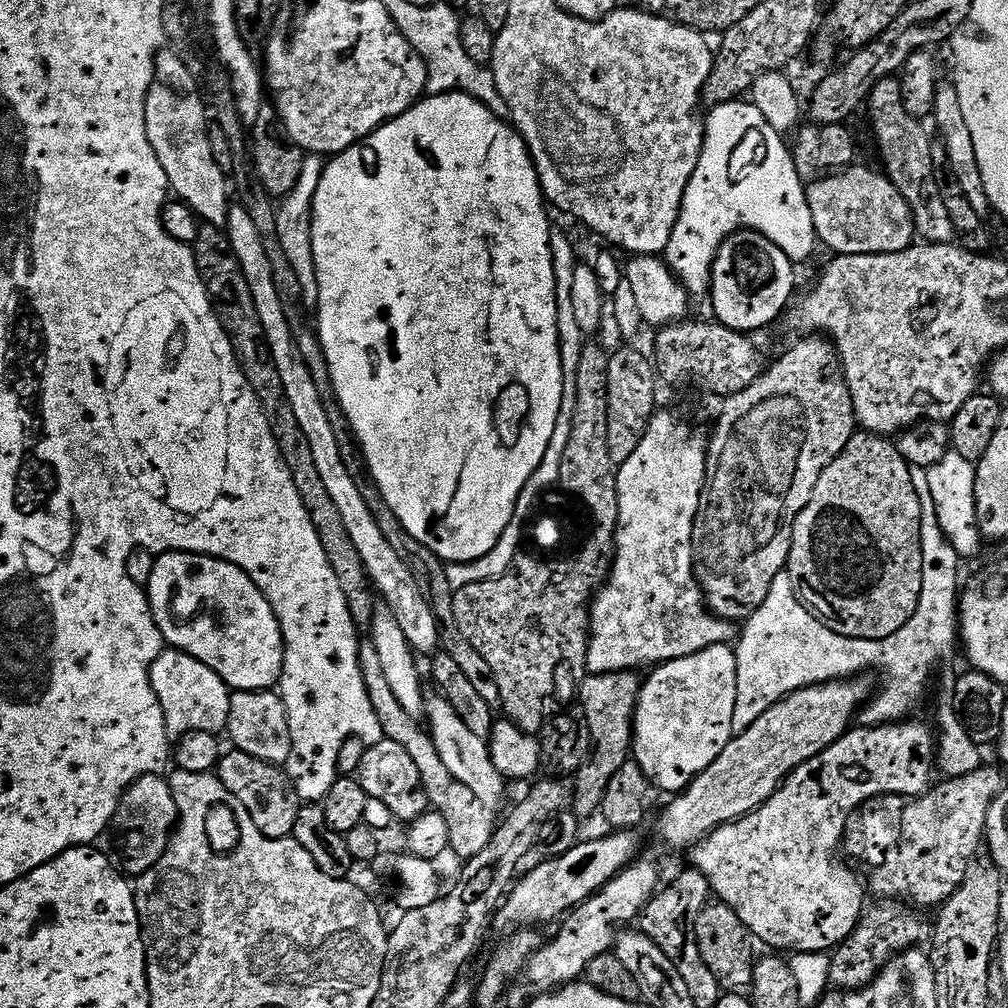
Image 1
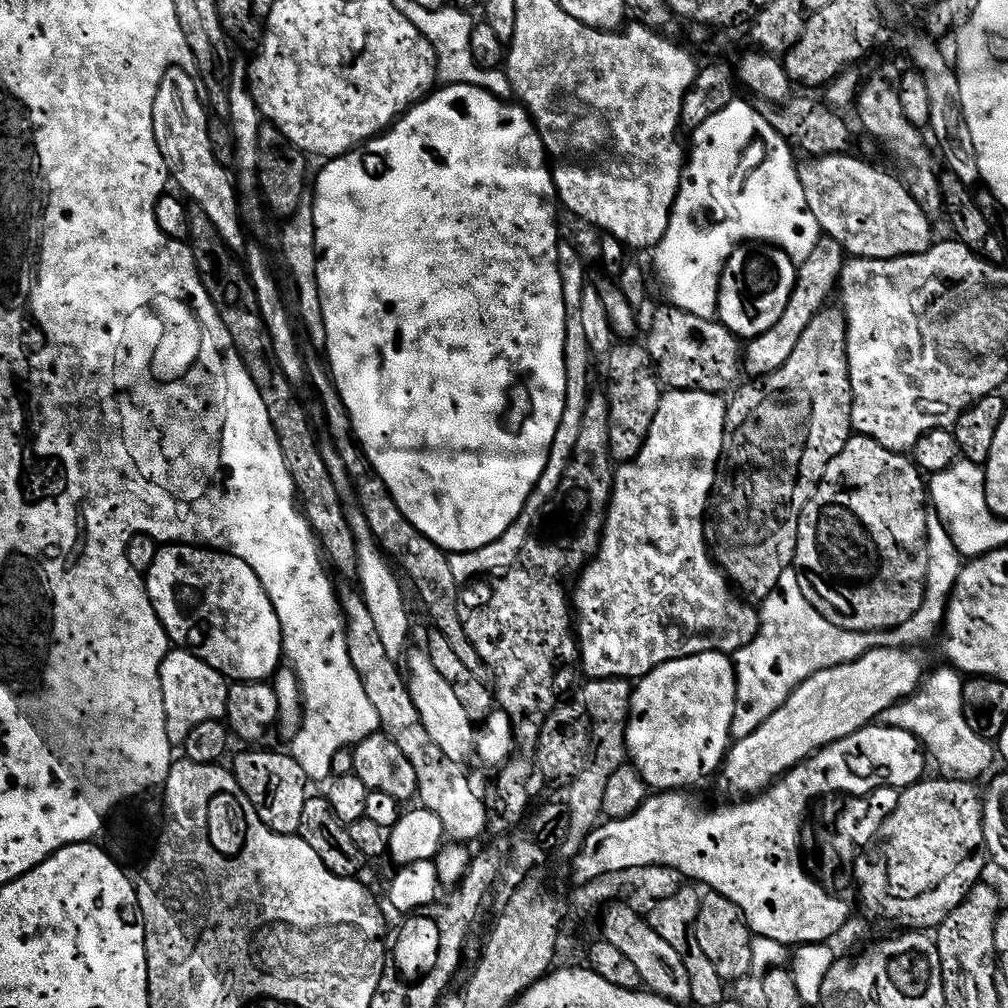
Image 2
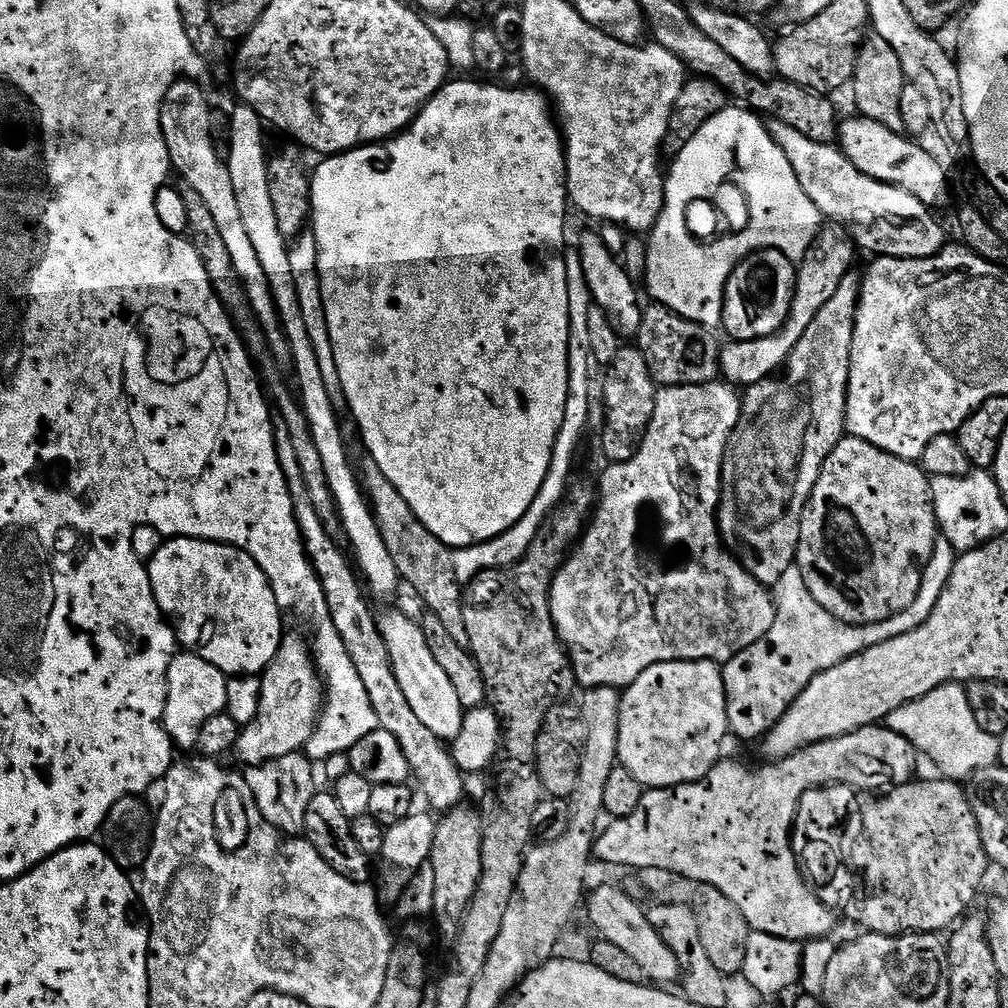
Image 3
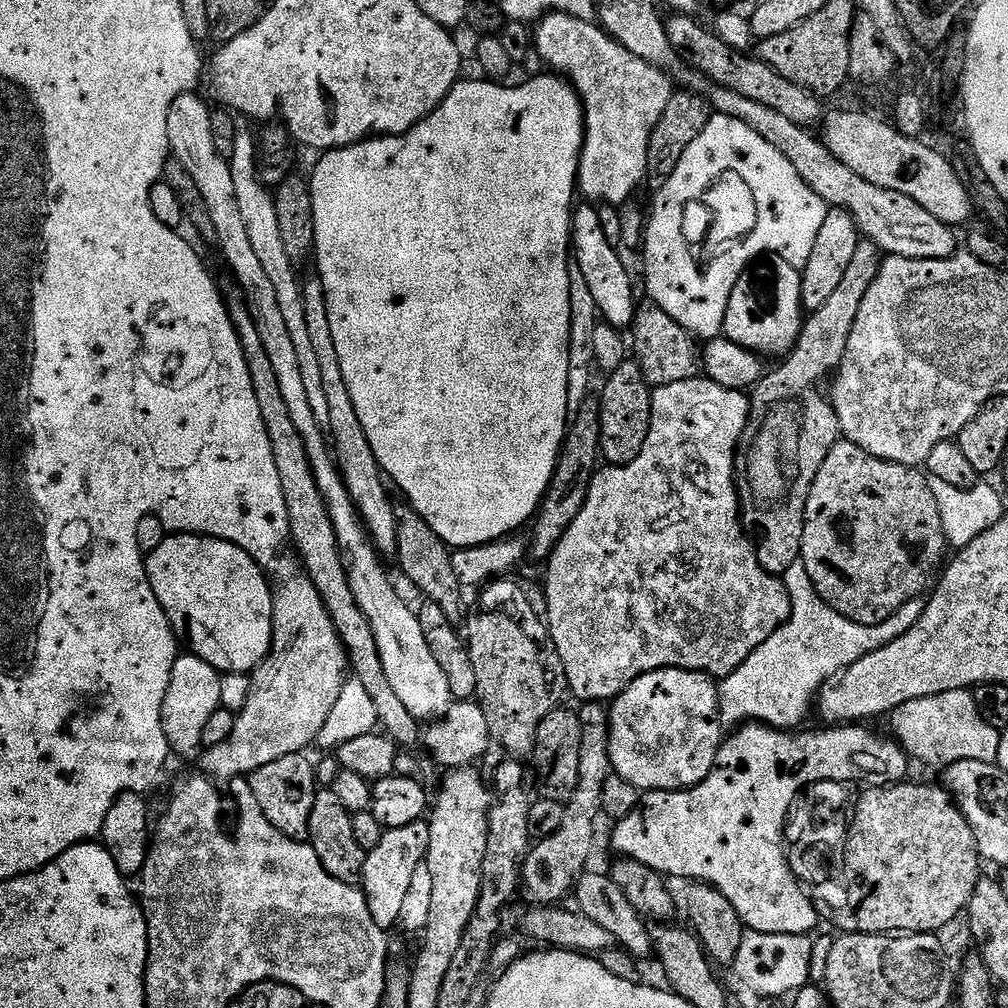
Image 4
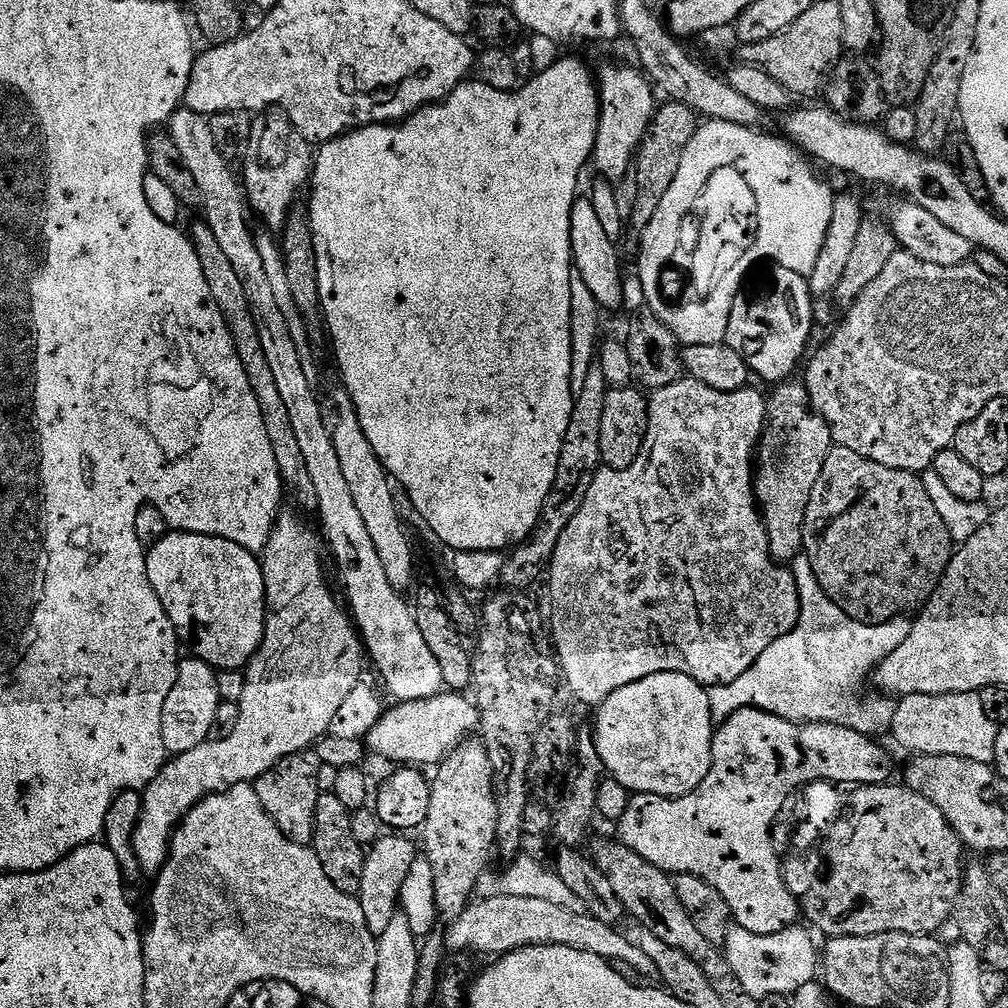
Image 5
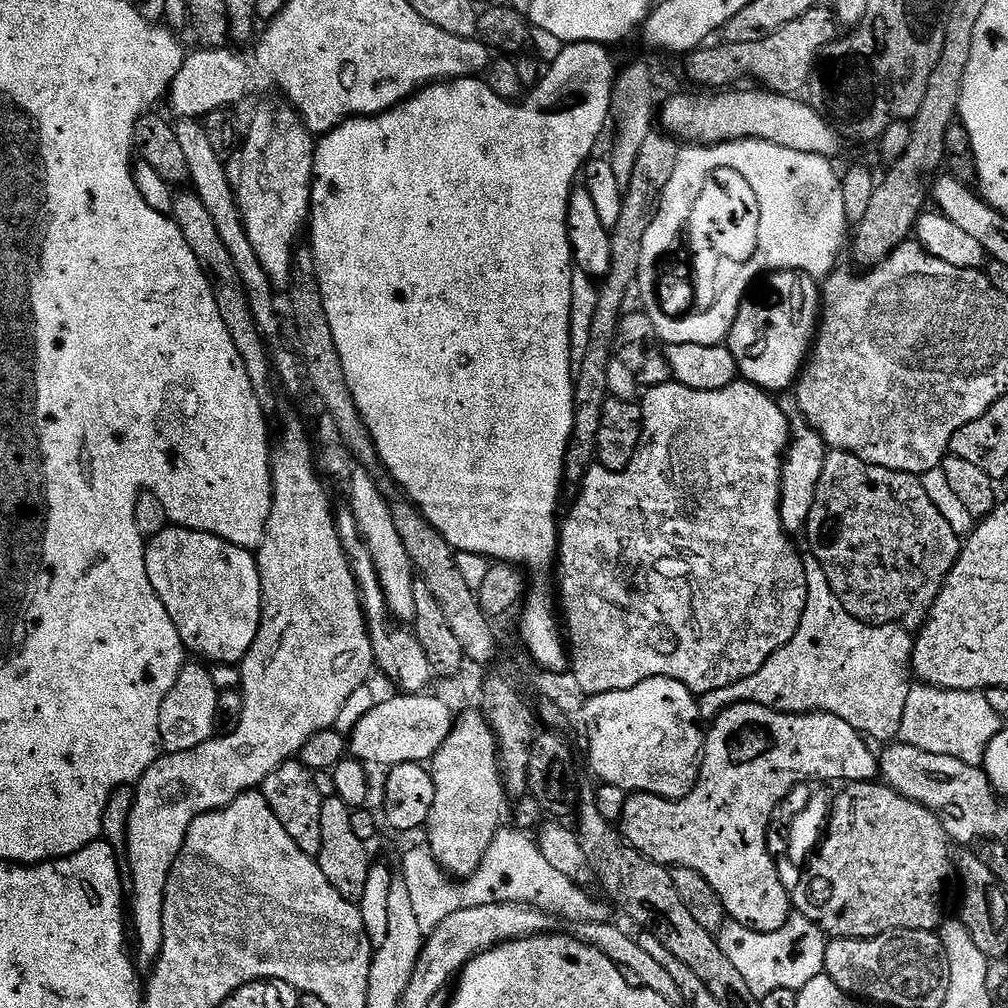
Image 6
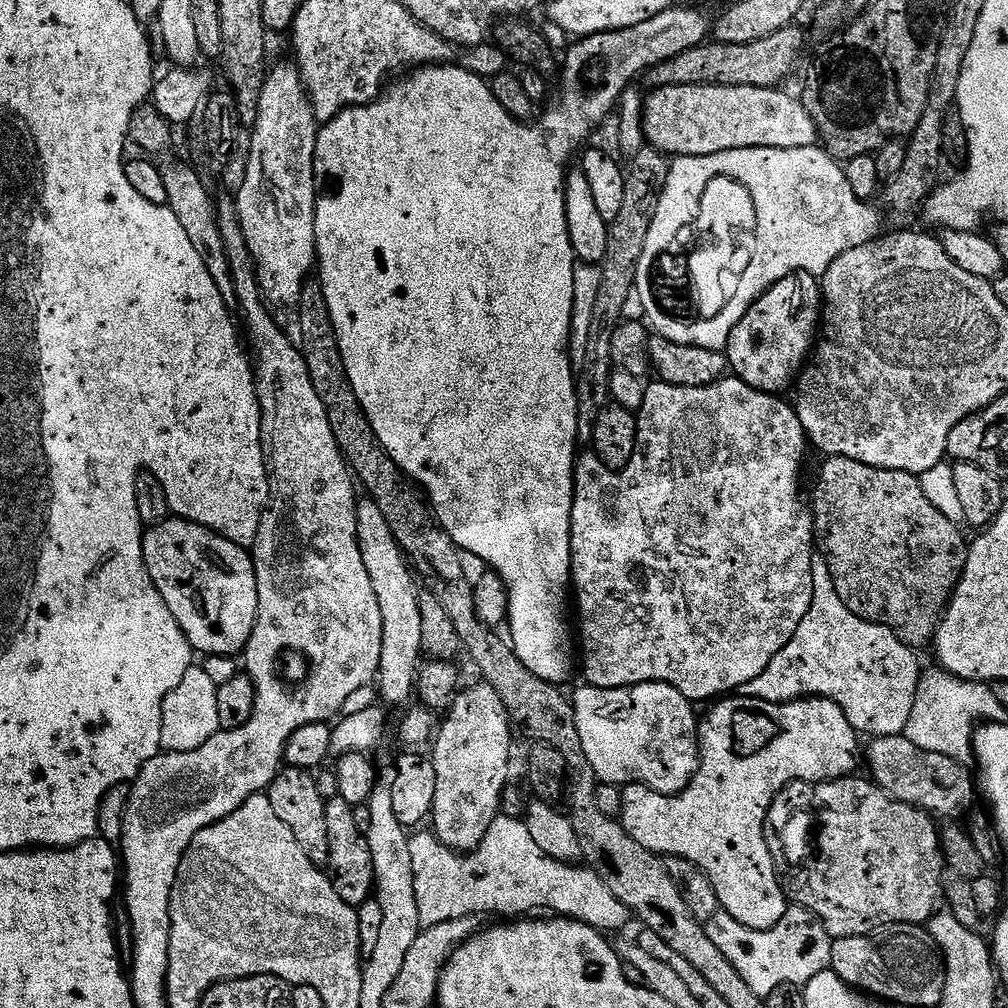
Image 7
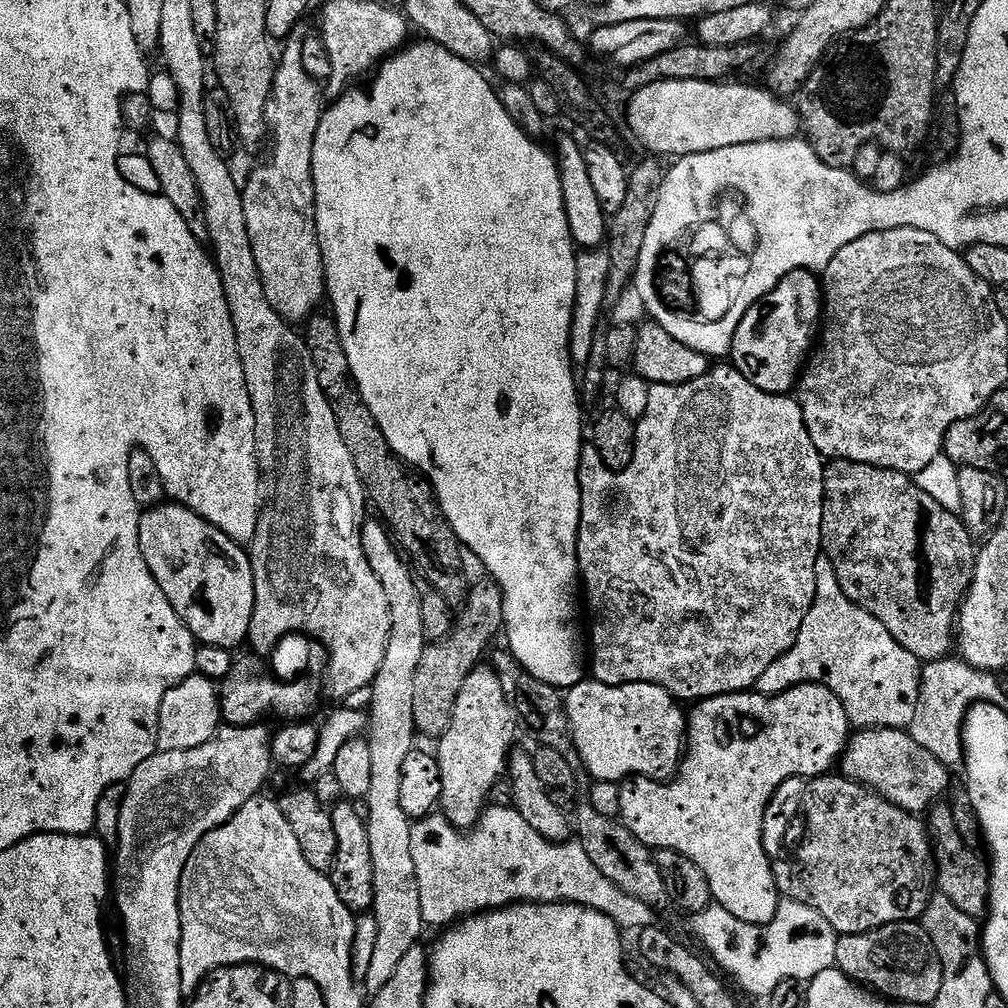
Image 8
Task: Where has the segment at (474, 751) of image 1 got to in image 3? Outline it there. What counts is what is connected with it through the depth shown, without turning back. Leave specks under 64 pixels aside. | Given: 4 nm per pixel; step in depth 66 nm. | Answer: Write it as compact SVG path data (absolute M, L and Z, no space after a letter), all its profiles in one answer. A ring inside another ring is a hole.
M388 612L379 617L380 633L386 642L386 650L390 650L390 662L394 666L394 678L398 678L398 686L402 686L402 694L406 694L406 702L414 709L414 715L426 725L439 740L451 742L462 730L466 710L458 702L458 694L450 677L442 671L442 666L430 654L430 646L426 646L423 627L416 624L404 612Z

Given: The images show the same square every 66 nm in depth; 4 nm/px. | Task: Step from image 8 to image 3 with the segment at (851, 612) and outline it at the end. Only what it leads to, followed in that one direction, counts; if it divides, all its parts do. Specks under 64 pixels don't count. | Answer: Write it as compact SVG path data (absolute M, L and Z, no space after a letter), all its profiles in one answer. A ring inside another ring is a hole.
M937 535L930 562L926 562L924 567L918 598L914 598L906 610L883 620L881 624L847 624L834 618L834 614L822 610L822 606L814 602L814 594L806 590L806 578L802 578L802 570L795 566L786 570L786 574L782 574L782 578L778 578L774 585L774 626L770 626L762 640L754 642L754 646L742 650L742 654L723 665L729 733L740 740L759 741L765 732L777 724L782 714L786 714L798 694L802 694L802 690L806 690L808 683L818 674L846 662L846 658L854 654L862 654L870 646L878 646L890 638L918 630L918 626L922 626L922 622L934 614L934 606L938 606L942 590L946 582L950 582L957 555L948 539Z

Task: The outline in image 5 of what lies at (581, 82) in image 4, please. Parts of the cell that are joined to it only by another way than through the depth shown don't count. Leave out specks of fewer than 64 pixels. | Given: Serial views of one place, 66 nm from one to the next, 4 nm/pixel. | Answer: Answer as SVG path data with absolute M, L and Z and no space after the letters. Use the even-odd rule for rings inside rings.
M609 62L598 72L600 89L600 121L596 135L594 168L603 179L617 182L633 167L636 151L644 141L648 127L658 107L654 85L639 67Z

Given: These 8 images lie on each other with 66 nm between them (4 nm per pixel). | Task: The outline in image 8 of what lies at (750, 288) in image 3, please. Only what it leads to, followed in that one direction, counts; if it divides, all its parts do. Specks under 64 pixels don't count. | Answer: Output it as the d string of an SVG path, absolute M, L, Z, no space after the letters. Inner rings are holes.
M791 272L742 318L732 339L731 363L751 384L758 386L758 390L791 393L813 351L814 337L821 324L822 284L817 273Z

